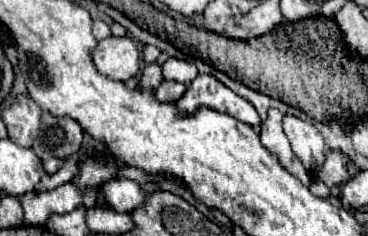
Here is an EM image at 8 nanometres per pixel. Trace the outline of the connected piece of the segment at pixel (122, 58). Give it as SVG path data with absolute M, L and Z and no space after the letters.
M109 36L101 40L91 56L95 68L111 80L127 82L135 78L141 70L141 52L129 36Z

